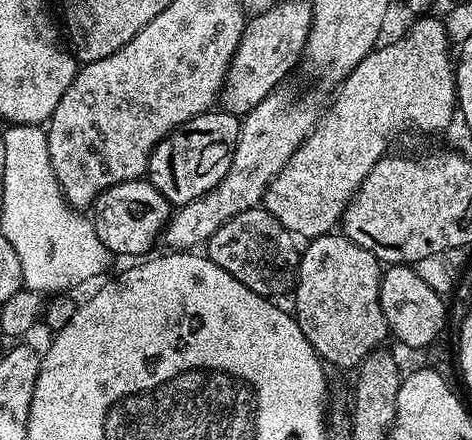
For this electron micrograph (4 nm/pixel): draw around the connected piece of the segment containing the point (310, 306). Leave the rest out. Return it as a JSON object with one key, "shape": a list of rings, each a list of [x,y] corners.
{"shape":[[[330,232],[304,243],[297,263],[297,281],[291,291],[292,309],[303,336],[315,348],[322,363],[333,366],[356,368],[389,334],[389,325],[379,304],[379,284],[383,273],[382,263],[378,262],[367,248],[359,248],[341,232]]]}

